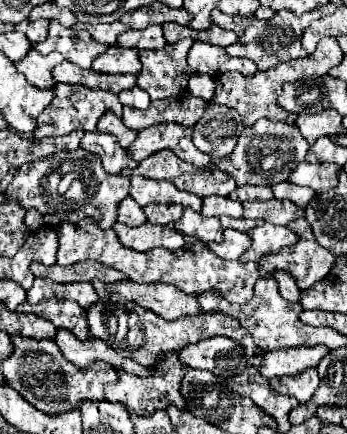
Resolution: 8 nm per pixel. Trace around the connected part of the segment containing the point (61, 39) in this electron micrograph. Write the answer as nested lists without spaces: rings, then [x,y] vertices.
[[[50,21],[48,37],[42,43],[36,43],[34,49],[40,55],[48,55],[52,51],[58,51],[64,55],[66,61],[72,61],[74,65],[88,69],[98,53],[102,53],[108,45],[98,43],[92,39],[92,35],[86,29],[68,29],[62,27],[58,21]]]

